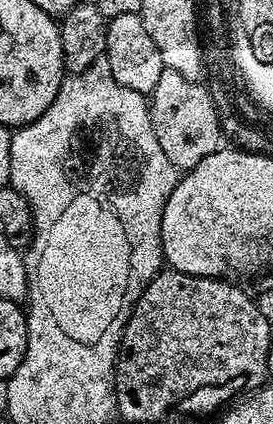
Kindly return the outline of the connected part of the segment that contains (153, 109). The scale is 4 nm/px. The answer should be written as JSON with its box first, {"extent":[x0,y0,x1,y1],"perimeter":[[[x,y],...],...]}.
{"extent":[148,68,222,171],"perimeter":[[[165,68],[159,83],[155,83],[148,102],[155,139],[159,139],[163,155],[167,155],[167,159],[171,159],[171,163],[179,171],[193,169],[203,163],[207,155],[222,148],[221,120],[217,117],[212,95],[201,81],[192,81],[184,78],[179,71]]]}

